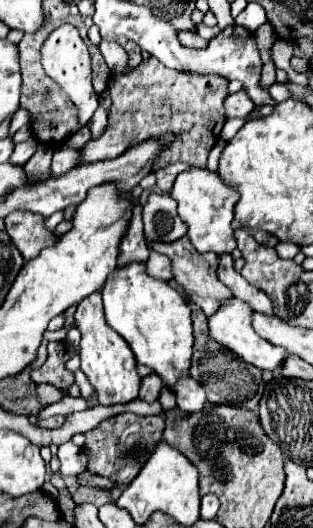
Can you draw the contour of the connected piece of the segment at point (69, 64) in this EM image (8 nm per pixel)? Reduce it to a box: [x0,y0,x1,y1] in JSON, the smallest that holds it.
[41,24,99,128]

